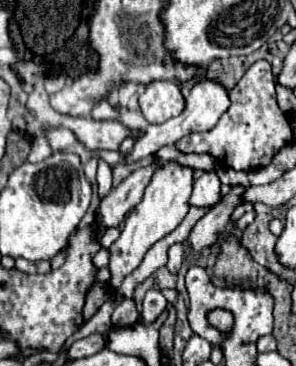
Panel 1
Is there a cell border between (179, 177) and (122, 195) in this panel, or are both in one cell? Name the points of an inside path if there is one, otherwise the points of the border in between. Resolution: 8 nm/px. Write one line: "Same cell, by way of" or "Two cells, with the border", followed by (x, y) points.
Two cells, with the border (124, 220), (126, 215), (142, 200), (145, 188), (150, 184), (150, 179), (153, 179), (154, 171), (161, 167), (163, 159)

